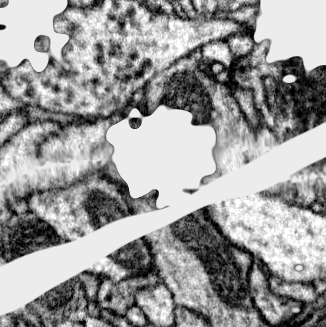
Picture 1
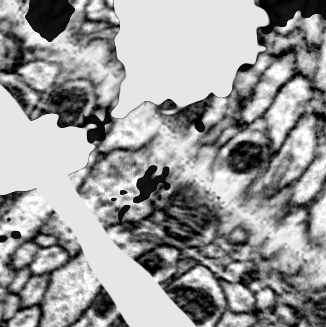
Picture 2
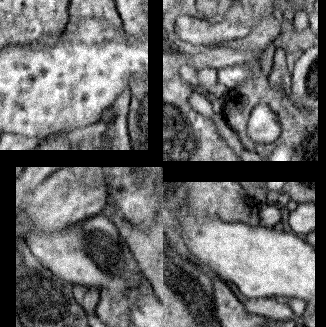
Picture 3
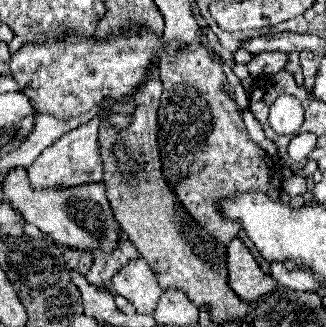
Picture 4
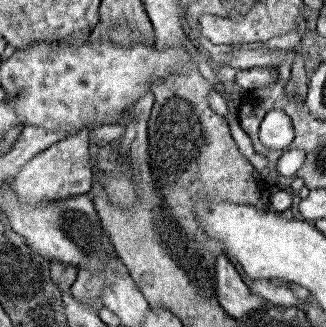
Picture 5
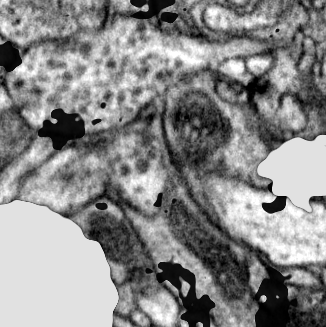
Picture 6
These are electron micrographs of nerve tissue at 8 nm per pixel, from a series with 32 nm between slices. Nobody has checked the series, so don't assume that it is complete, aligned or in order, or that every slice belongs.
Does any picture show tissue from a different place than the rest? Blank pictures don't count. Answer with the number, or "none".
2

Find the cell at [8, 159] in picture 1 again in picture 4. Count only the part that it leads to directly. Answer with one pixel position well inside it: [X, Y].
[75, 160]

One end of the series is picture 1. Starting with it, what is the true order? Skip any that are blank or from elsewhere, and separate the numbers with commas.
1, 6, 3, 5, 4

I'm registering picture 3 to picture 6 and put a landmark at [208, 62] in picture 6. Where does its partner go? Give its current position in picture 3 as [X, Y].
[179, 74]

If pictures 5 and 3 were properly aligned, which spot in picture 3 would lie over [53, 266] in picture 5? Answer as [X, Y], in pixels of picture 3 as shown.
[75, 287]

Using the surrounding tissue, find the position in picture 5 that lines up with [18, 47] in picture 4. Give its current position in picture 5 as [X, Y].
[9, 56]

